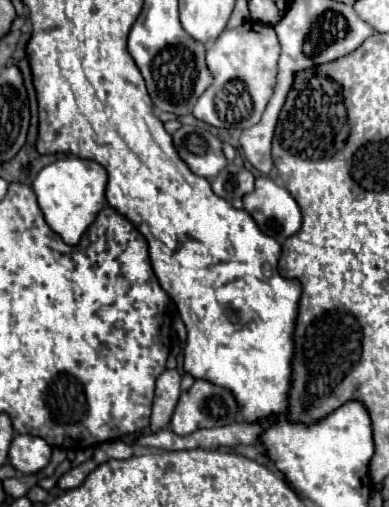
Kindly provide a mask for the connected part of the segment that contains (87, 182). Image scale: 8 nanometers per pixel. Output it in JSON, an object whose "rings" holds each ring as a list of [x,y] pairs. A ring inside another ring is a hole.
{"rings":[[[64,158],[42,168],[36,180],[32,182],[44,220],[66,244],[76,246],[90,222],[94,222],[96,214],[106,206],[106,180],[106,170],[98,162],[82,158]]]}

